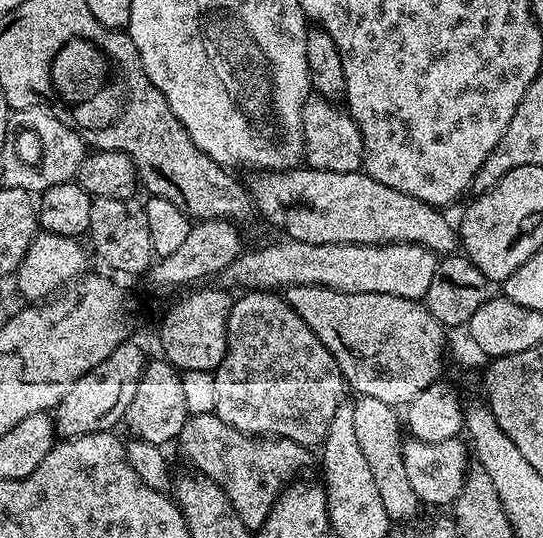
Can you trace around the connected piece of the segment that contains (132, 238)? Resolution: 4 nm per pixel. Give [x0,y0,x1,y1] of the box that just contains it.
[86,199,156,274]

